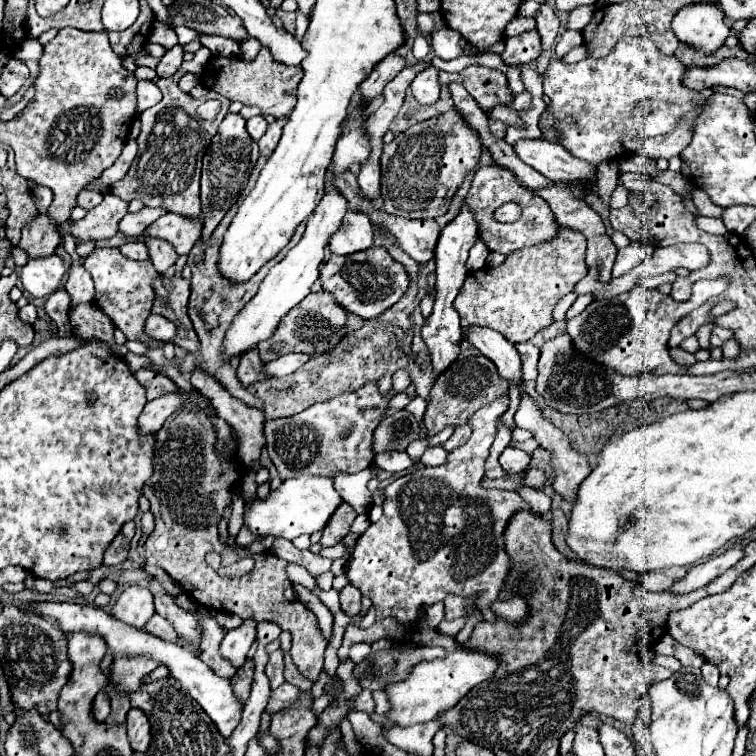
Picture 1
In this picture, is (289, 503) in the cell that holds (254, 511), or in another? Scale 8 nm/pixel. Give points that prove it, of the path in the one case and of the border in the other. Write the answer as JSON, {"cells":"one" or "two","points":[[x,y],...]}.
{"cells":"one","points":[[274,509]]}

